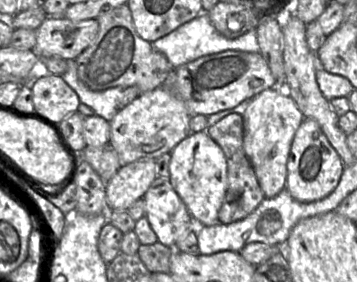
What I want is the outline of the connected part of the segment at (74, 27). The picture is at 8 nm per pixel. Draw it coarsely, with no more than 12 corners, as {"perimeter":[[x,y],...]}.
{"perimeter":[[47,16],[35,53],[75,59],[94,40],[97,19]]}

